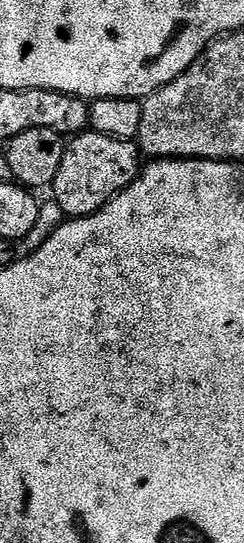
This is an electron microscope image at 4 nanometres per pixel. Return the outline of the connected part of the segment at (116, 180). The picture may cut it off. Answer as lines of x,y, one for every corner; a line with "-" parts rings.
89,129
65,146
58,177
54,177
50,188
51,198
63,209
65,216
80,219
83,215
93,215
136,180
142,170
140,159
142,152
135,142
106,137

